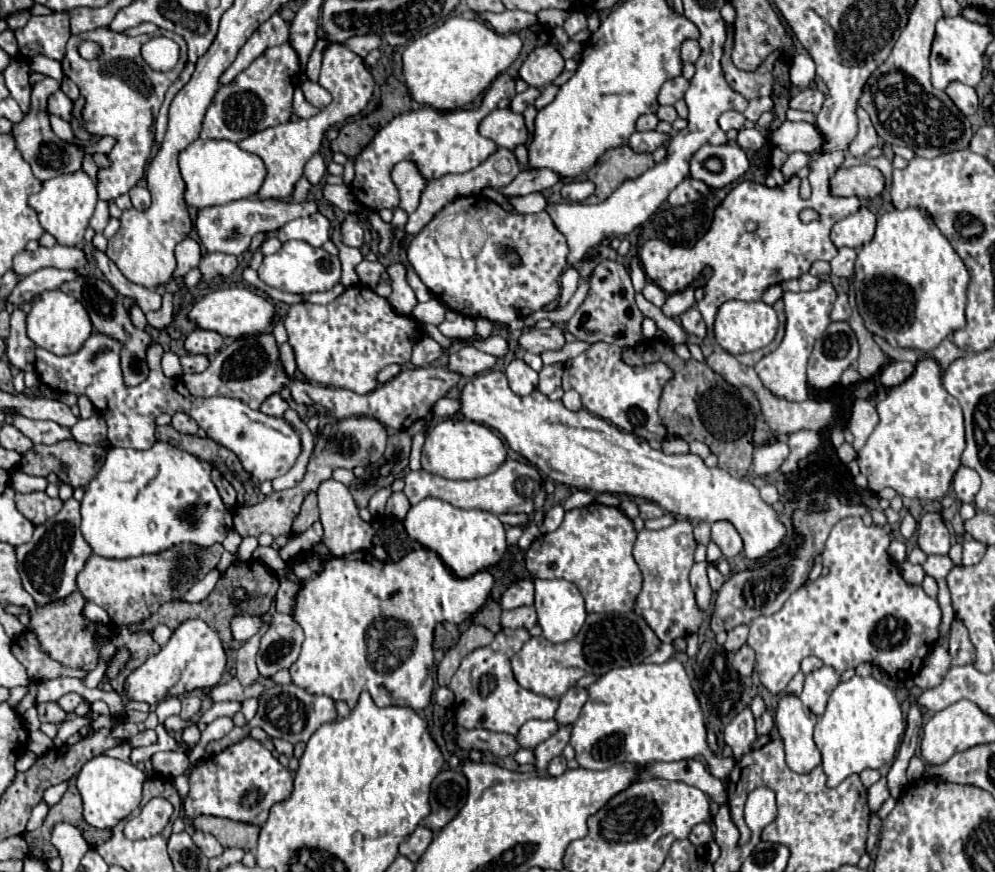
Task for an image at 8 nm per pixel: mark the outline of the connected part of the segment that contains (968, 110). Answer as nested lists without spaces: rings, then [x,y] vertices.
[[[951,82],[947,86],[947,96],[955,102],[955,106],[965,114],[965,116],[971,116],[977,112],[979,108],[979,100],[977,100],[977,94],[971,86],[965,86],[961,82]]]

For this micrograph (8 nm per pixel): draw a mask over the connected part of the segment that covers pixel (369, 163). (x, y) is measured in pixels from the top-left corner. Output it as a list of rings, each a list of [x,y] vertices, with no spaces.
[[[501,74],[485,92],[483,102],[475,110],[453,110],[439,112],[435,108],[419,108],[395,116],[387,126],[383,126],[375,138],[359,152],[355,158],[355,178],[351,182],[351,192],[363,208],[369,210],[395,210],[399,206],[399,192],[391,182],[391,168],[401,160],[413,160],[427,180],[441,178],[445,174],[461,174],[479,166],[489,154],[497,150],[497,144],[483,138],[477,132],[479,122],[495,108],[499,100],[511,100],[515,96],[515,80],[509,74]]]

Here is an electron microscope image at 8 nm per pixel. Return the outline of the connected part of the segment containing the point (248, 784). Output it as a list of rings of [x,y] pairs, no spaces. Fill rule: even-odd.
[[[245,738],[223,752],[209,756],[203,766],[197,766],[189,774],[189,786],[189,796],[183,802],[189,818],[211,814],[261,826],[267,820],[271,806],[291,796],[293,776],[285,766],[279,764],[269,748],[253,738]]]

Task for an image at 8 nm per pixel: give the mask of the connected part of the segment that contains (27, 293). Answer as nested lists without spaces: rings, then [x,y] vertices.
[[[43,268],[37,270],[29,276],[23,276],[19,280],[19,284],[13,288],[13,292],[9,294],[7,302],[11,306],[21,306],[23,302],[33,300],[37,294],[43,294],[47,290],[55,290],[59,288],[63,282],[75,278],[75,270],[59,270],[59,268]]]

